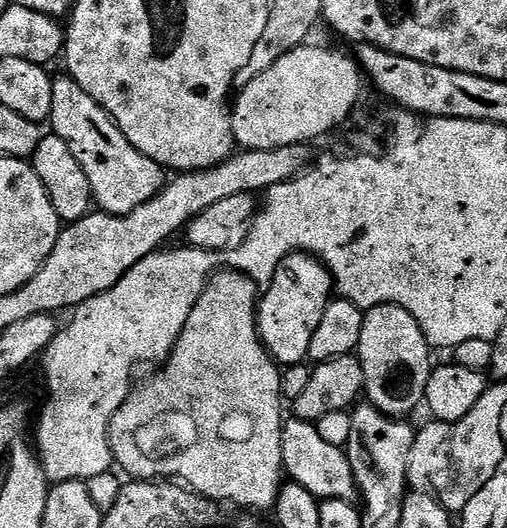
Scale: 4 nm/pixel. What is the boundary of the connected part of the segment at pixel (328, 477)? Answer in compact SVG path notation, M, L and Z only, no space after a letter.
M294 417L284 422L281 433L281 457L284 472L289 476L290 482L305 485L305 489L309 489L309 493L313 493L316 499L351 501L356 498L355 478L347 460L346 450L337 445L329 445L329 441L321 437L319 428L314 422Z

